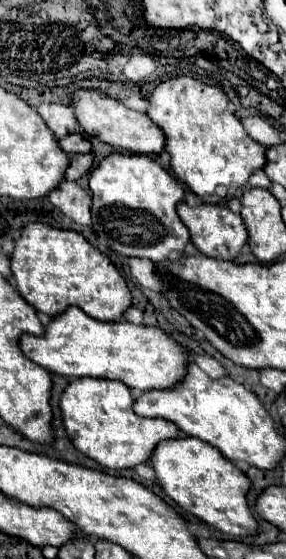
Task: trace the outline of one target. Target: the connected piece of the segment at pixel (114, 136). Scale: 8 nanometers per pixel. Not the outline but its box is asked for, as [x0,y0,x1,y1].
[73,89,165,155]

